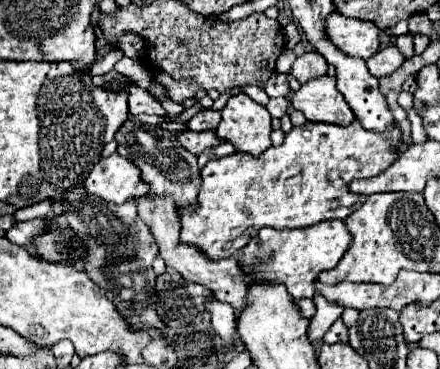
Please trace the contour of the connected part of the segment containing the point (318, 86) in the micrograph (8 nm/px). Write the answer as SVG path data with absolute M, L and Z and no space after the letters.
M321 76L303 84L291 98L295 110L301 110L307 120L349 126L353 122L353 112L341 94L337 94L335 78Z

